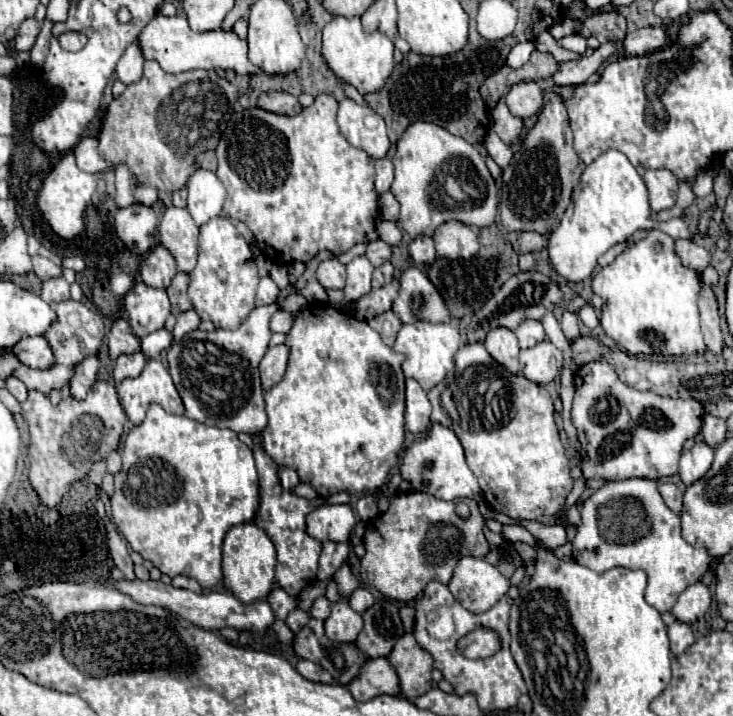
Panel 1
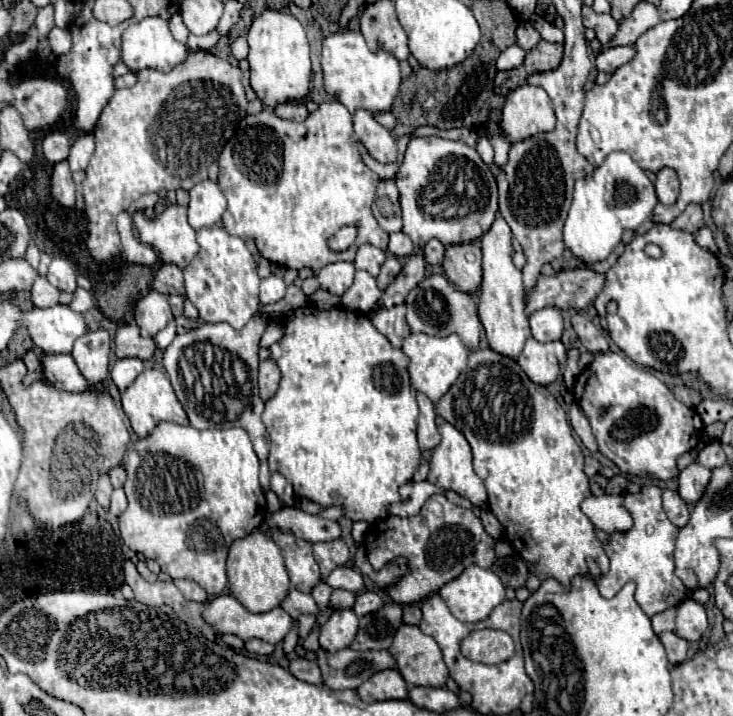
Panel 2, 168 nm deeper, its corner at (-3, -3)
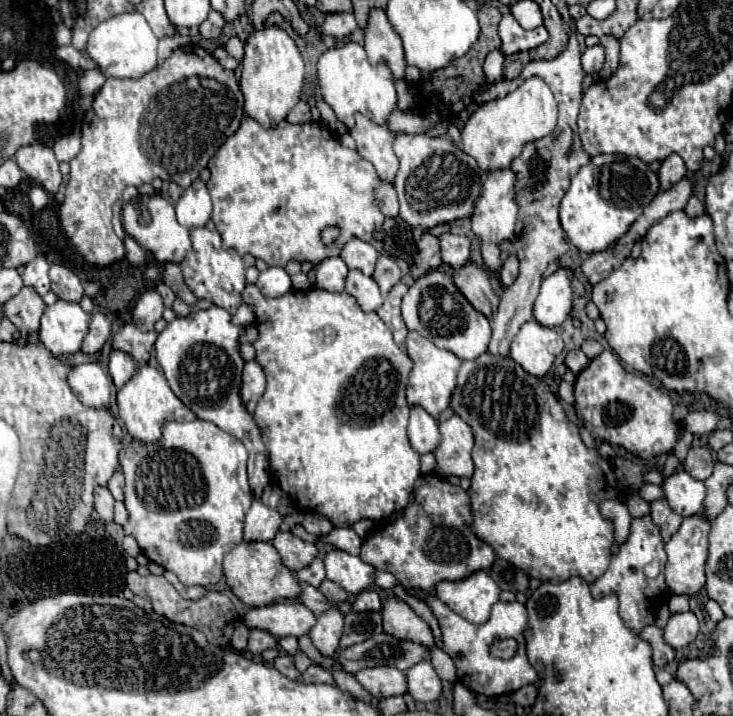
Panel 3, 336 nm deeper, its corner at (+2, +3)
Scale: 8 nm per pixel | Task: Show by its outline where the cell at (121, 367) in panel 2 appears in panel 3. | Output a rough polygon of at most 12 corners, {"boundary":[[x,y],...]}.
{"boundary":[[112,351],[108,367],[120,389],[138,363],[124,351]]}

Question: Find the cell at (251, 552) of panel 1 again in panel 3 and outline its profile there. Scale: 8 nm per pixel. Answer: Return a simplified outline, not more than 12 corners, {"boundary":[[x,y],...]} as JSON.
{"boundary":[[238,543],[224,575],[248,607],[296,599],[296,575],[272,543]]}

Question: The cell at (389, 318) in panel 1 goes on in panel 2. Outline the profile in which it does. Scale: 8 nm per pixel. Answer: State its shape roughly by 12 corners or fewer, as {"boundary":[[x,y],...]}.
{"boundary":[[403,305],[379,311],[371,321],[399,349],[407,331]]}

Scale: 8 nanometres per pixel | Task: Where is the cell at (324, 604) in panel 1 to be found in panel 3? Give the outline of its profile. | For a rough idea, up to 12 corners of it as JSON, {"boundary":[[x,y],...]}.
{"boundary":[[316,557],[308,567],[296,571],[302,583],[318,587],[326,579],[324,563]]}

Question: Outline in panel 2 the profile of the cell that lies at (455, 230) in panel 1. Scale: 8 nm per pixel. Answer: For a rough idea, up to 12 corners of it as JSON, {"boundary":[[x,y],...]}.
{"boundary":[[477,241],[447,245],[443,269],[461,291],[481,285]]}

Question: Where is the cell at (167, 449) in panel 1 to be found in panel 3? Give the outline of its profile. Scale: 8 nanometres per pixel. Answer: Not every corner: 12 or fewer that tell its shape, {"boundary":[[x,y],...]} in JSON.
{"boundary":[[172,421],[120,453],[126,535],[216,585],[252,505],[248,451]]}

